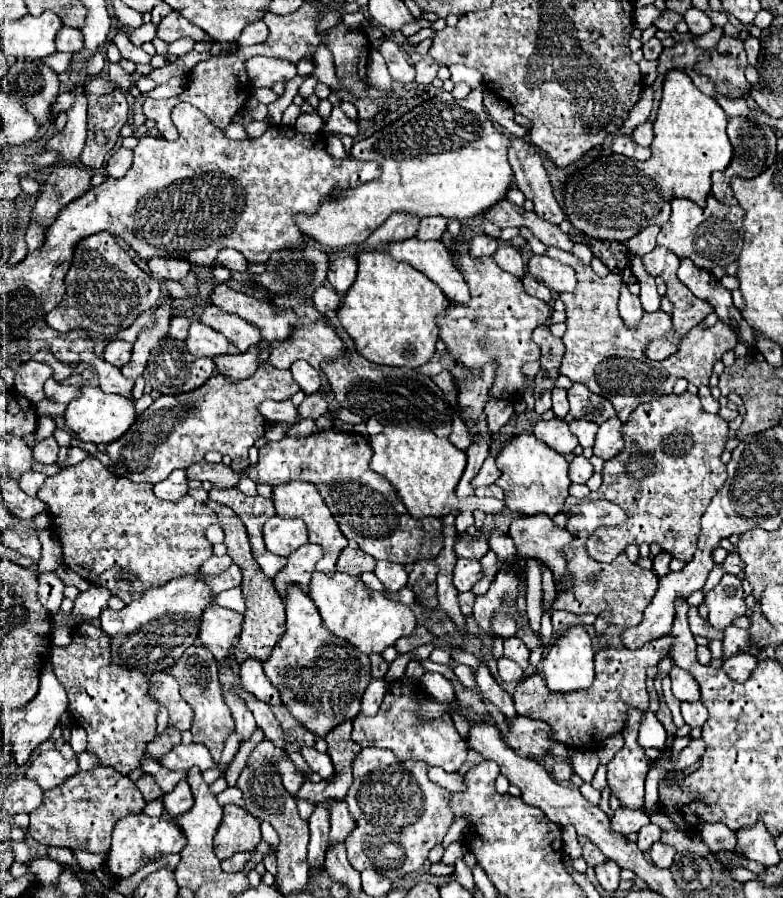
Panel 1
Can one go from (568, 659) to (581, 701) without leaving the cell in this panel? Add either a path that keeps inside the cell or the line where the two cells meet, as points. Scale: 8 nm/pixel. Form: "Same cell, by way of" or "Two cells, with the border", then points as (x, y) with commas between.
Two cells, with the border (540, 675), (541, 679), (544, 679), (545, 687), (551, 693), (587, 690), (594, 683), (595, 651)

